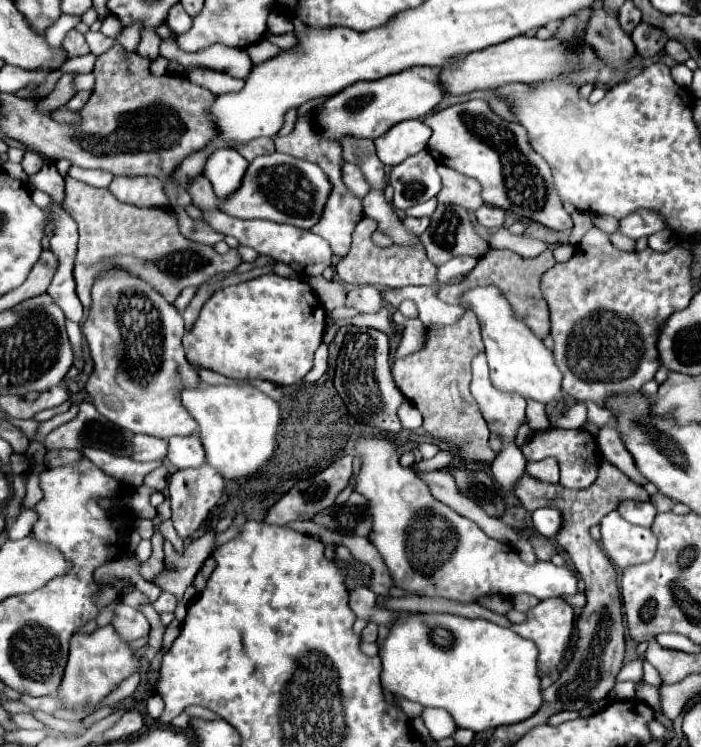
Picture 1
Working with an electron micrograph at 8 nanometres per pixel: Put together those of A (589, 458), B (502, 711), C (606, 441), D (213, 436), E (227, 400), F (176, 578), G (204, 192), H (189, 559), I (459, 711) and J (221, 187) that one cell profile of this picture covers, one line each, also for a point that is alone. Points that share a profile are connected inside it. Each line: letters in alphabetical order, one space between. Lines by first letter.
A
B I
C
D E
F H
G
J

